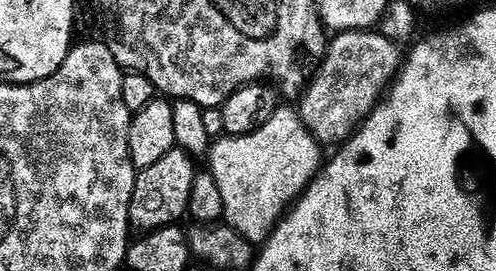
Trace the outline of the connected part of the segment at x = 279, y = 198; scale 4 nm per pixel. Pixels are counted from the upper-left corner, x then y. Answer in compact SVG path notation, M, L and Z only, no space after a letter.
M280 105L272 117L255 132L240 137L224 135L221 138L211 144L206 159L210 161L208 171L218 184L224 202L223 222L251 244L265 244L289 207L306 192L307 186L321 172L324 164L323 146L303 125L299 112L286 105Z

